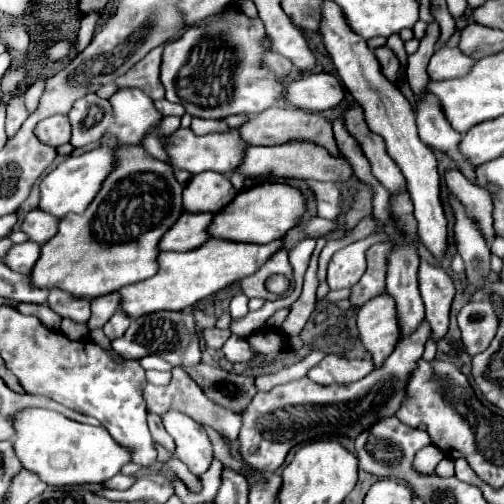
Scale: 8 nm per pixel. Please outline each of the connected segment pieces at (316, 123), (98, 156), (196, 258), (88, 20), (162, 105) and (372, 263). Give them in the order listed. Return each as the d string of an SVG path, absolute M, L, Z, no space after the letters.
M272 106L256 116L252 116L244 126L240 126L240 134L244 136L244 140L248 140L252 146L264 146L264 144L284 144L290 140L308 140L314 144L324 146L328 152L334 152L334 156L338 154L334 136L332 136L332 124L320 116L318 112L306 112L300 108L278 108Z
M98 148L92 152L86 152L82 156L68 156L58 168L54 168L40 184L40 210L54 214L58 218L64 218L70 212L82 214L92 198L102 188L104 180L110 176L110 172L116 166L116 150Z
M212 238L202 248L192 252L162 252L158 256L160 270L156 276L120 288L122 294L120 310L128 312L128 316L132 318L158 310L184 310L196 304L198 300L212 296L218 290L228 288L246 276L252 276L280 248L284 248L284 240L274 240L270 244L258 246L258 244Z
M88 12L82 18L82 26L80 26L80 32L78 32L78 38L76 38L76 44L74 44L76 52L82 52L90 44L92 36L94 36L96 22L98 22L98 12Z
M156 100L154 104L156 104L156 108L158 108L164 116L168 116L168 114L182 116L182 114L184 114L184 110L180 110L180 108L178 108L178 104L172 104L172 102L168 102L168 100Z
M380 242L380 244L374 244L366 252L368 270L364 272L364 276L352 288L352 294L350 294L350 302L354 306L362 306L370 298L384 292L384 286L386 286L386 282L384 282L386 280L386 254L388 254L388 250L390 250L390 244Z

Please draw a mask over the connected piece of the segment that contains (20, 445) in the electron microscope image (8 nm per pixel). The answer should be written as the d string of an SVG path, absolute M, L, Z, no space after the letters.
M26 408L14 416L14 428L14 448L22 466L36 472L50 486L100 484L116 476L132 460L132 452L112 440L104 426L78 424L58 412Z

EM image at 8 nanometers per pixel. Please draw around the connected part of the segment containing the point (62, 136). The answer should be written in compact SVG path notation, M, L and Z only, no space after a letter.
M54 114L54 116L48 116L44 120L40 120L34 128L34 134L36 138L42 142L42 144L48 144L48 146L62 146L62 144L68 144L70 140L70 122L68 122L68 116L64 114Z

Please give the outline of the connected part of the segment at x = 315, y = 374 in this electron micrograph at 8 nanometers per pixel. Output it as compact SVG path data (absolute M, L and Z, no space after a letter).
M324 356L322 362L308 372L308 378L320 386L350 384L362 380L372 370L374 370L372 360L348 360L340 356Z

